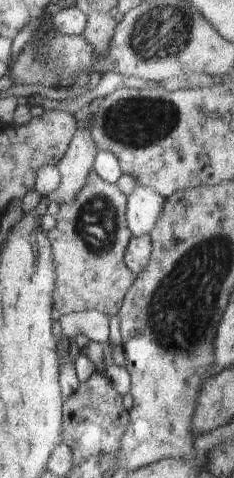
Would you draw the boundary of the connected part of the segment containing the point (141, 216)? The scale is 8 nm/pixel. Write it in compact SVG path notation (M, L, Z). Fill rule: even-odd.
M139 184L127 198L126 218L132 236L149 235L160 218L167 198L161 192Z

